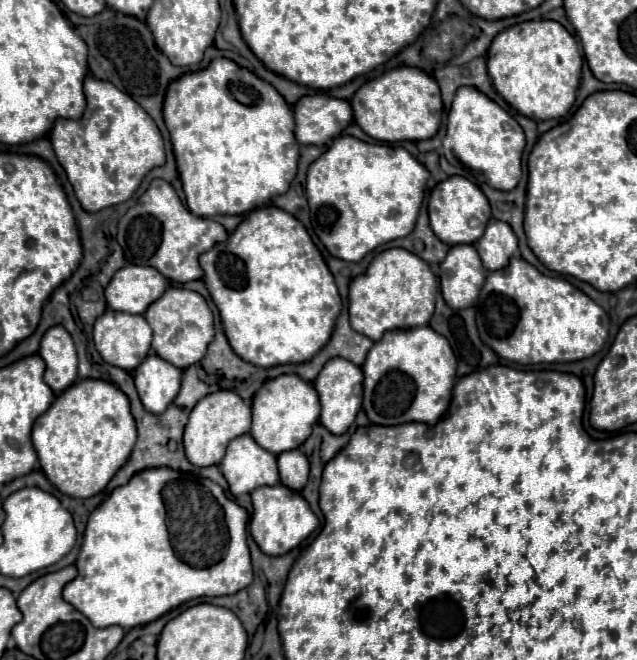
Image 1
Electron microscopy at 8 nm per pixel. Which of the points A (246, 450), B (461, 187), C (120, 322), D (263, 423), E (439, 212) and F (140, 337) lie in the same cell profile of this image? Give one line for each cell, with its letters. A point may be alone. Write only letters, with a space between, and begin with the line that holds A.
A
B E
C F
D

